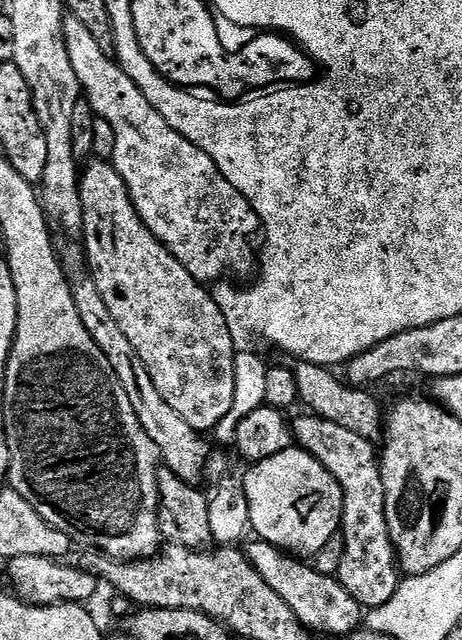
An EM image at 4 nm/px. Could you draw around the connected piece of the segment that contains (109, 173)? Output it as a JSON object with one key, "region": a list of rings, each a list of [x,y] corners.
{"region":[[[105,160],[91,162],[86,170],[84,167],[79,181],[81,184],[81,230],[83,235],[85,234],[85,254],[89,257],[89,270],[93,273],[94,284],[97,285],[96,297],[101,298],[103,304],[107,304],[107,312],[111,312],[111,316],[115,316],[115,324],[119,324],[119,328],[123,328],[123,332],[127,335],[127,340],[131,340],[131,348],[135,348],[139,360],[143,360],[151,380],[155,380],[155,388],[159,388],[159,396],[163,396],[163,400],[167,400],[167,404],[171,404],[171,408],[175,408],[175,412],[179,412],[179,416],[183,416],[183,420],[187,420],[187,424],[191,424],[191,428],[195,428],[199,432],[206,432],[205,430],[213,432],[219,422],[227,416],[231,404],[234,403],[235,364],[233,357],[235,343],[229,331],[227,320],[223,316],[219,304],[215,304],[212,293],[202,283],[197,282],[195,276],[191,276],[191,272],[187,272],[187,268],[183,268],[183,264],[179,264],[177,257],[141,223],[141,218],[129,198],[129,190],[125,187],[125,182],[119,176],[116,168]]]}

